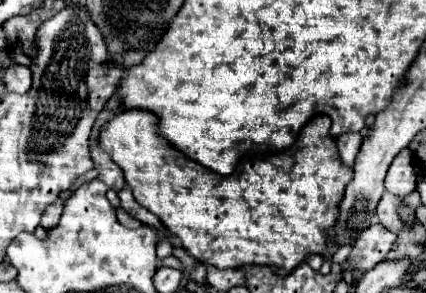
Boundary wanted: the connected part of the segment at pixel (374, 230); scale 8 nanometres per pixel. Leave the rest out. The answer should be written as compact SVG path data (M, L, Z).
M382 224L368 226L366 230L362 230L360 238L352 244L348 266L358 272L372 270L392 250L394 240L396 240L396 234L386 230Z

